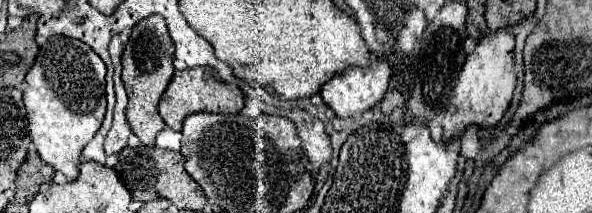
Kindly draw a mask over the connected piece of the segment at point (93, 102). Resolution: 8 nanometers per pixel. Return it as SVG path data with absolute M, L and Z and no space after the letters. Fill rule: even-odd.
M62 36L48 40L26 76L28 88L24 90L24 106L32 142L40 158L68 180L78 176L80 154L102 126L106 112L104 76L106 66L90 46Z

